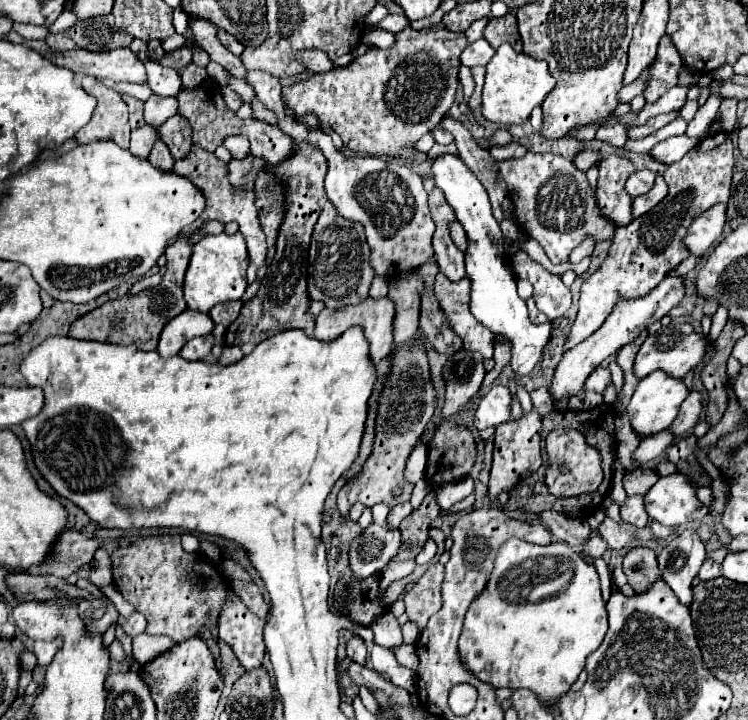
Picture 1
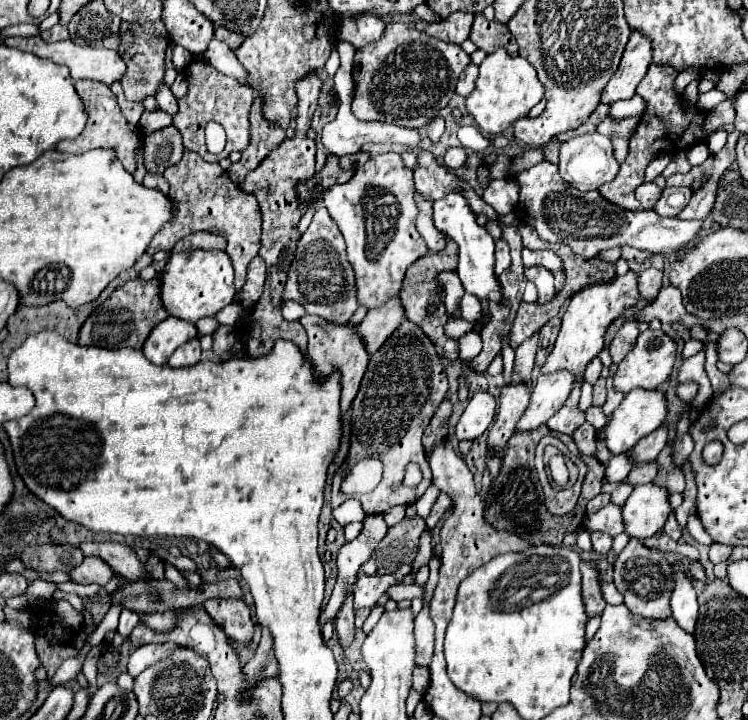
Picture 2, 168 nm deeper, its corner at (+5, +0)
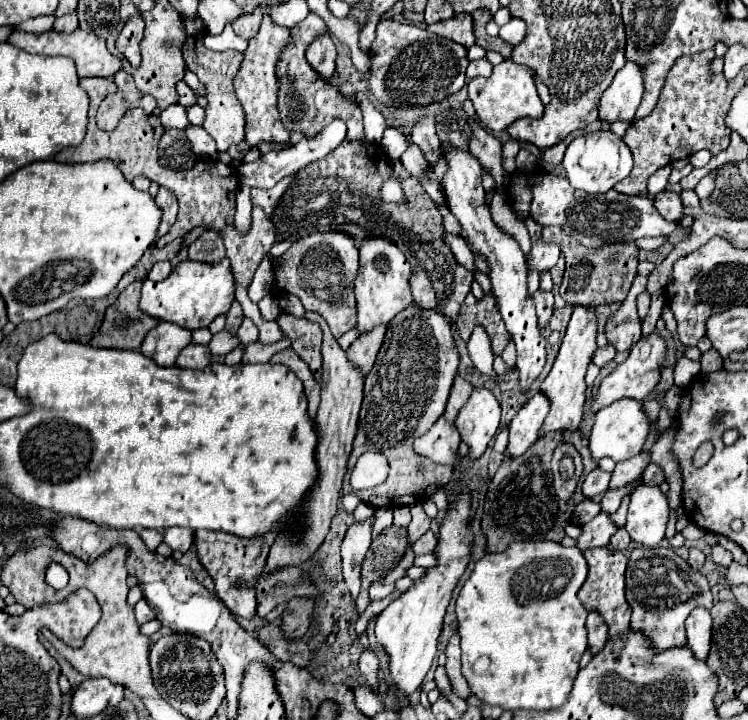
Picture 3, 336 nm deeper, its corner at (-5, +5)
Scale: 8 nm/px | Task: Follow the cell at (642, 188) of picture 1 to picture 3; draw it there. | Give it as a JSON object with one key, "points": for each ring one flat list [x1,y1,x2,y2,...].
{"points":[[662,191,654,197,654,205,658,209,658,213,662,217,666,217,668,221,680,221,684,215,684,205,680,195,670,193,670,191]]}

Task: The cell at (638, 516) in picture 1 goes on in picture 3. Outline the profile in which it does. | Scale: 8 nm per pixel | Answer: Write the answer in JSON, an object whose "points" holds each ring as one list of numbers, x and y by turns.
{"points":[[598,513,590,523,582,525,582,533,576,539,576,547,580,547,582,551,590,547,606,547,614,533,616,525,610,521,610,515]]}

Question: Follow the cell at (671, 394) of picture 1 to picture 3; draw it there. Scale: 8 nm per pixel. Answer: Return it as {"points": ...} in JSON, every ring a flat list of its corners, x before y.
{"points":[[620,399,596,413,596,421,592,425,590,439,588,439,590,441,588,449,596,463,602,457,610,457,616,463,626,461,642,451,642,445,644,445,648,433,650,433,650,421,646,417,646,413,642,411,642,403,636,399]]}

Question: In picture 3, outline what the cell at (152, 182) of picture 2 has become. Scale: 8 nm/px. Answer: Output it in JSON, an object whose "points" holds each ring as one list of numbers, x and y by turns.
{"points":[[160,187,158,191,158,197,156,197,156,205,160,205,162,209,162,221,158,225,158,235,156,235,156,241,168,233,168,229,172,227,172,223,176,221,176,213,178,213,178,201,172,193,168,193,168,189]]}

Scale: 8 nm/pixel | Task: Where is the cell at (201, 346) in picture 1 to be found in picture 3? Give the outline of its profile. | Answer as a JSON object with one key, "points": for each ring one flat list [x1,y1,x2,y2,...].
{"points":[[194,343,184,347,176,359,176,367,180,369,204,369,210,363,212,363,212,357,210,357,208,345,194,345]]}

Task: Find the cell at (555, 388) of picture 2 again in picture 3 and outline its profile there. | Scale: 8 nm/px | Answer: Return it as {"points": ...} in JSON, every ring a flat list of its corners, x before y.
{"points":[[536,393,522,409,520,413,512,419,508,431,510,431,510,439,508,439,508,447,504,451,504,457,508,459,516,459,520,455,524,455,528,451,528,447,532,447,536,443,538,431,544,423,544,417,548,415,550,403,542,393]]}

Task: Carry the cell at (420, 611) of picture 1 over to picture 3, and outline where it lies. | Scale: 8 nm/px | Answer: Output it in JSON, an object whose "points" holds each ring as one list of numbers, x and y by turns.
{"points":[[374,583,374,585,370,587,370,597,372,597,372,599,384,599,384,597,388,597,392,591,394,591,394,585,392,585,392,583,388,583,388,585]]}

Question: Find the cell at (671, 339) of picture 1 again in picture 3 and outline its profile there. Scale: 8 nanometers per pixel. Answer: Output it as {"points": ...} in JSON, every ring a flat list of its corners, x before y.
{"points":[[648,335,648,337,642,337,630,351,628,359,624,363,620,363,608,377,602,379,596,395,592,395,592,405,590,405,590,411,592,413,598,413,598,409,604,409,606,405,618,401,618,399,636,399,636,401,644,401,658,385,660,381,660,363,664,359,664,351,666,351,666,343,662,337,658,335]]}

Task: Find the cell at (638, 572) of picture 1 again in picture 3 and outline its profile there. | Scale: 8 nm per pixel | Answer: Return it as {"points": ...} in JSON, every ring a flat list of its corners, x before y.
{"points":[[640,547,630,553,626,569,626,601,632,607,630,627,634,631,642,631,652,643,654,651,684,647,684,621,690,611,696,607,710,609,714,603,706,577,700,571,694,571,686,559,678,557,672,549,666,547]]}

